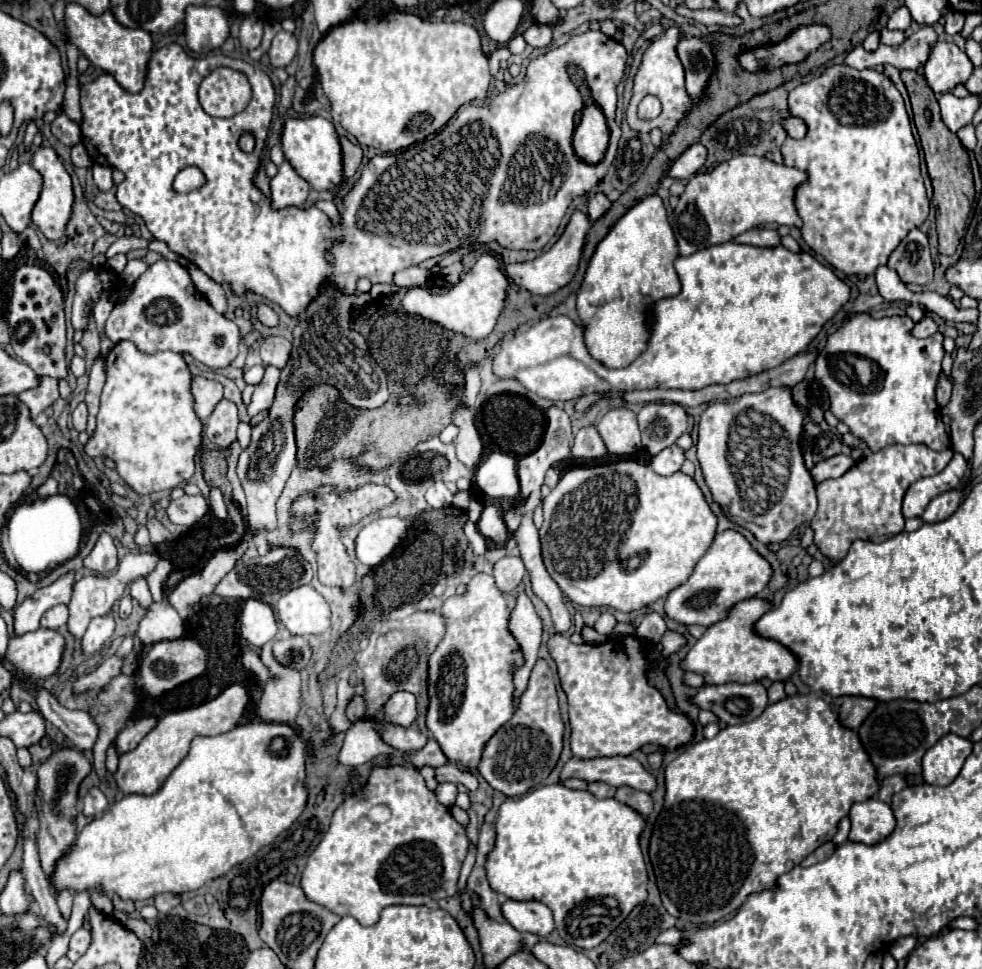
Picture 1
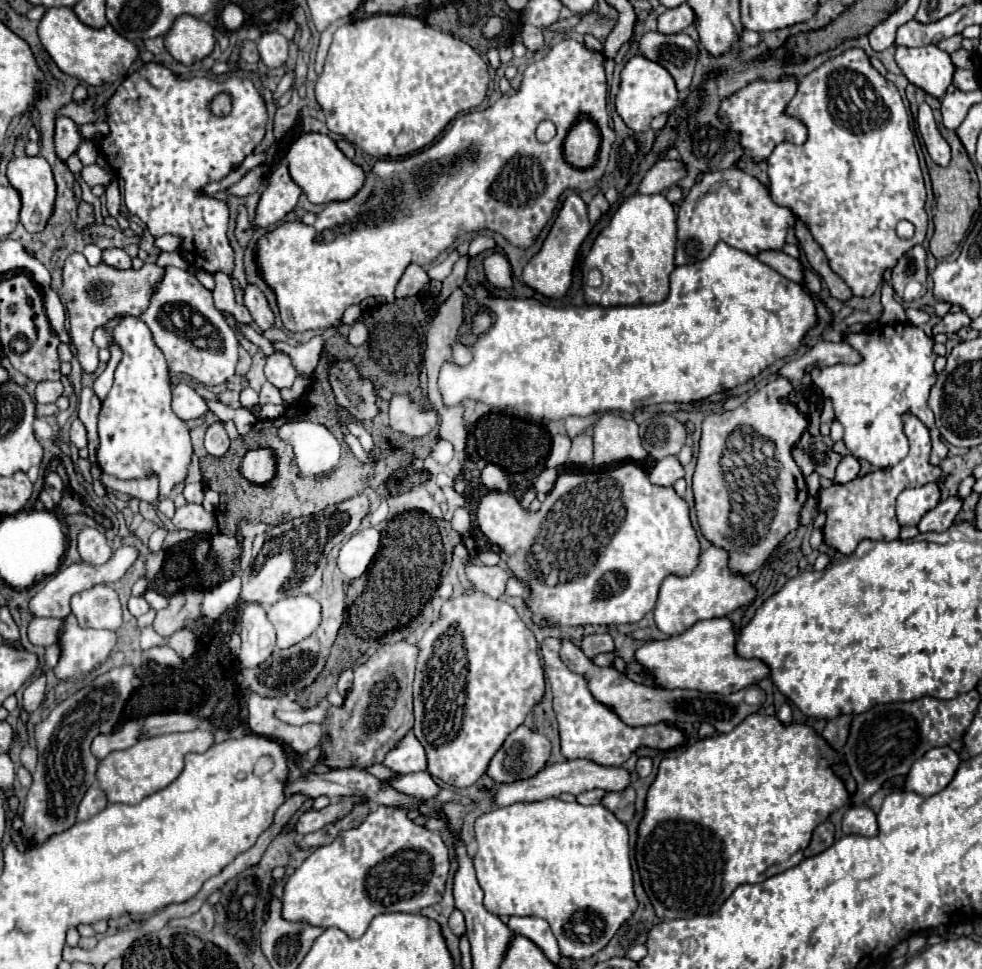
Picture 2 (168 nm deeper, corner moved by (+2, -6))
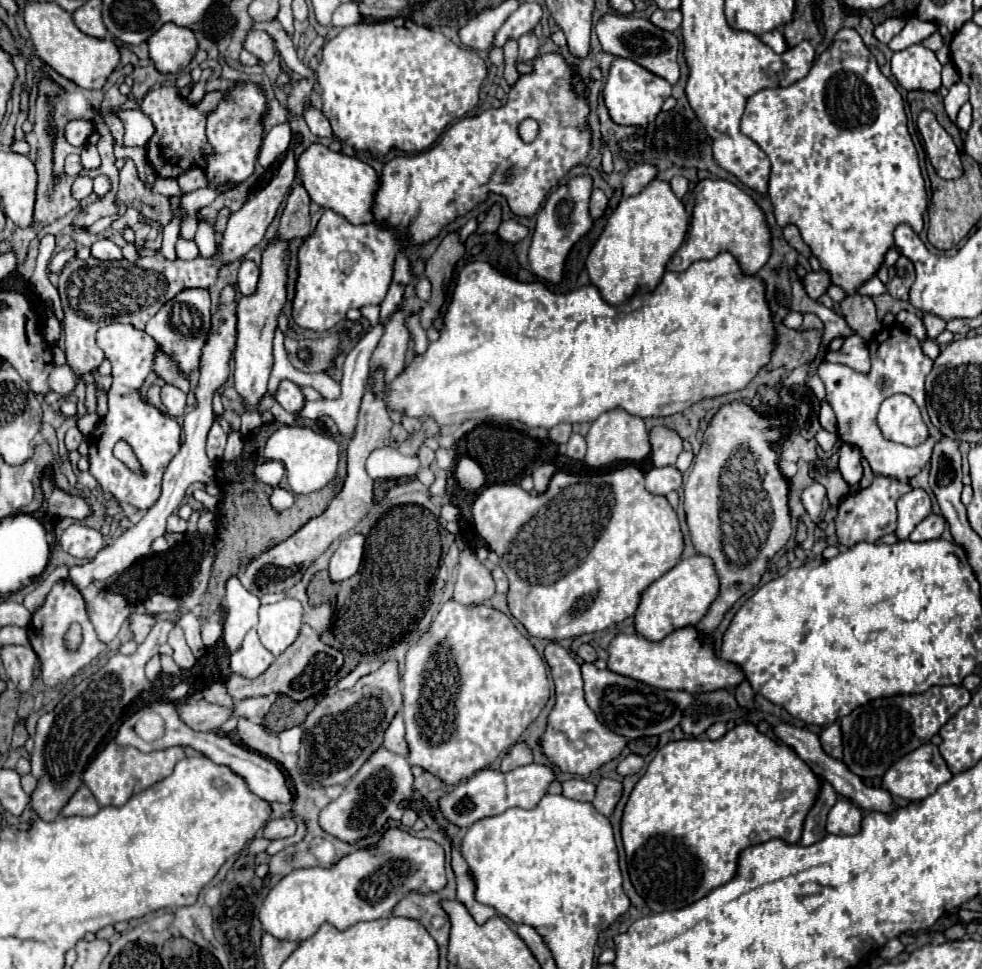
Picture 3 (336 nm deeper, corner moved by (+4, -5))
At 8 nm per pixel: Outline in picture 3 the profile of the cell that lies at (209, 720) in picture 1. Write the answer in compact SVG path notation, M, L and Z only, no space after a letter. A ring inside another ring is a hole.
M108 743L88 765L84 771L84 783L88 789L94 793L96 801L100 807L106 805L124 805L130 797L136 793L142 793L144 789L150 789L164 777L168 777L174 769L174 765L184 757L184 747L172 747L172 749L162 749L162 751L152 751L152 753L142 753L132 747L120 747L116 743Z

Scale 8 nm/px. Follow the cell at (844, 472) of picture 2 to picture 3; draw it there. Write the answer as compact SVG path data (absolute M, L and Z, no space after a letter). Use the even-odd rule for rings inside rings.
M844 443L844 445L840 447L838 455L840 455L840 465L838 465L838 469L840 469L840 473L842 473L844 481L846 481L850 487L858 485L858 481L862 479L860 451L858 451L854 445Z

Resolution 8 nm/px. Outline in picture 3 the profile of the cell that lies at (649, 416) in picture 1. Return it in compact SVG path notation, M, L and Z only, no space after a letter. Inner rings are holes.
M658 425L650 429L650 445L652 445L652 463L654 467L674 465L676 457L682 451L682 439L674 429Z

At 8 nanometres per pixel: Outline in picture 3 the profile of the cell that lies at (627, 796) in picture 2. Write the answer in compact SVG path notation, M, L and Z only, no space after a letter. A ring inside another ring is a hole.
M602 779L596 787L596 797L594 797L592 805L604 817L610 817L614 813L614 807L618 805L620 797L622 797L622 783L614 781L614 779Z

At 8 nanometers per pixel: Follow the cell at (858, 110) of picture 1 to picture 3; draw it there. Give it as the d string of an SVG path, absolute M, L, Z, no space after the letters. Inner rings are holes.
M840 29L836 33L834 43L850 43L850 55L834 53L832 49L828 49L814 61L812 69L808 71L808 75L804 79L796 81L794 85L790 85L786 89L780 89L780 87L778 89L762 89L756 95L752 95L748 99L748 105L746 105L746 111L742 117L742 133L748 135L752 141L756 141L772 163L772 173L770 173L770 181L768 181L768 197L774 205L774 215L776 215L778 225L786 227L788 223L794 223L800 229L802 239L812 249L814 257L818 257L824 271L830 273L830 281L834 285L842 287L846 291L846 295L856 295L860 285L876 275L876 271L880 269L880 265L884 261L886 251L896 247L894 239L892 239L892 231L898 223L906 223L916 233L922 233L922 215L928 207L928 195L924 189L924 179L920 173L916 147L914 147L912 137L908 133L908 121L906 121L906 113L904 113L902 95L896 91L892 81L880 73L874 55L868 51L868 47L862 43L862 37L854 29Z

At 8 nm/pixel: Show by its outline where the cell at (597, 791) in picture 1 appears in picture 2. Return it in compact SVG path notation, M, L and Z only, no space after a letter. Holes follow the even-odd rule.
M588 790L588 792L578 794L576 796L576 802L578 804L600 804L600 800L602 800L604 794L606 794L604 790Z

